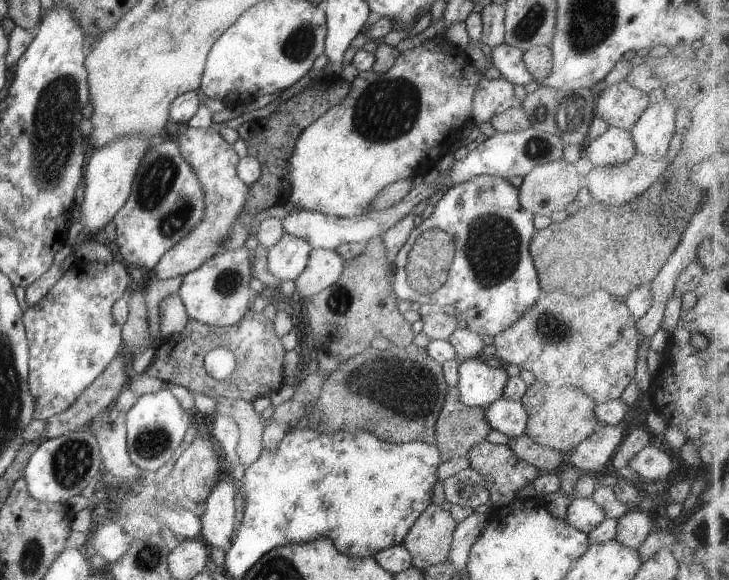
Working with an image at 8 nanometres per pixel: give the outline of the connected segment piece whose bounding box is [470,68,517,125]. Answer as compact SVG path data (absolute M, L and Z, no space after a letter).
M477 69L481 74L477 88L473 92L470 112L470 121L474 124L489 122L493 116L505 112L507 108L516 105L517 100L513 93L513 86L505 78L489 80L483 75L483 70Z

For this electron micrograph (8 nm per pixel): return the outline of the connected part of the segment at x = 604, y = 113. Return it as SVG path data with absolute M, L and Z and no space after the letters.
M621 81L604 88L594 104L594 116L608 127L628 131L647 108L647 95Z

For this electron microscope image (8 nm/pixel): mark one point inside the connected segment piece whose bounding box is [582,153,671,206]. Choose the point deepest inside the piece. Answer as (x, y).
(614, 185)

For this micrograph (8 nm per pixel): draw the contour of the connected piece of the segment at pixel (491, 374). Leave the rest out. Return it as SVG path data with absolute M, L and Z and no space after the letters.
M481 357L460 360L457 368L458 399L469 407L485 407L502 397L508 376L504 368L491 367Z

